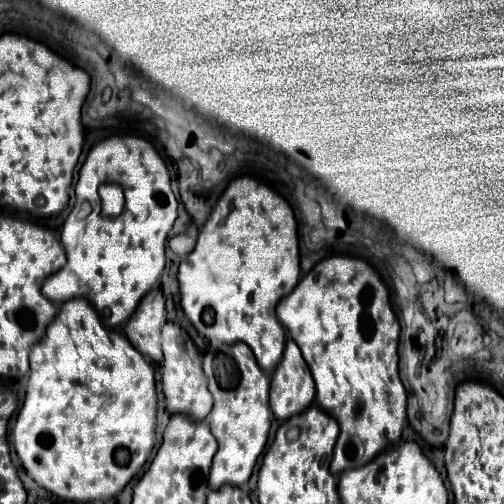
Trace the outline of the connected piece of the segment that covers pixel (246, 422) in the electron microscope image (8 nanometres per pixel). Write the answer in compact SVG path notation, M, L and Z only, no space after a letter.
M244 343L210 345L204 355L204 373L214 397L208 425L218 441L218 453L214 455L210 467L210 489L220 489L222 485L238 487L250 479L252 469L268 441L272 419L272 411L268 405L270 379L258 367L250 347Z

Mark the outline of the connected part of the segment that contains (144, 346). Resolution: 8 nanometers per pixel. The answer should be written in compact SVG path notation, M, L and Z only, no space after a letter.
M154 287L136 307L132 317L128 319L124 333L130 343L150 361L162 361L162 347L160 347L160 329L166 323L166 309L164 309L164 295L158 287Z

